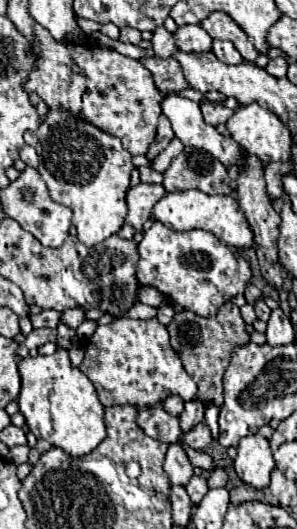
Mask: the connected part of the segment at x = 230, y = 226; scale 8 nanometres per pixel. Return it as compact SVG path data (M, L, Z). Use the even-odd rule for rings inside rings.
M197 189L181 191L181 193L167 193L155 207L153 207L153 219L161 221L165 227L173 231L189 231L189 229L203 229L213 235L217 235L221 241L235 249L253 249L253 229L249 227L249 221L245 219L239 203L235 197L227 195L205 195Z

